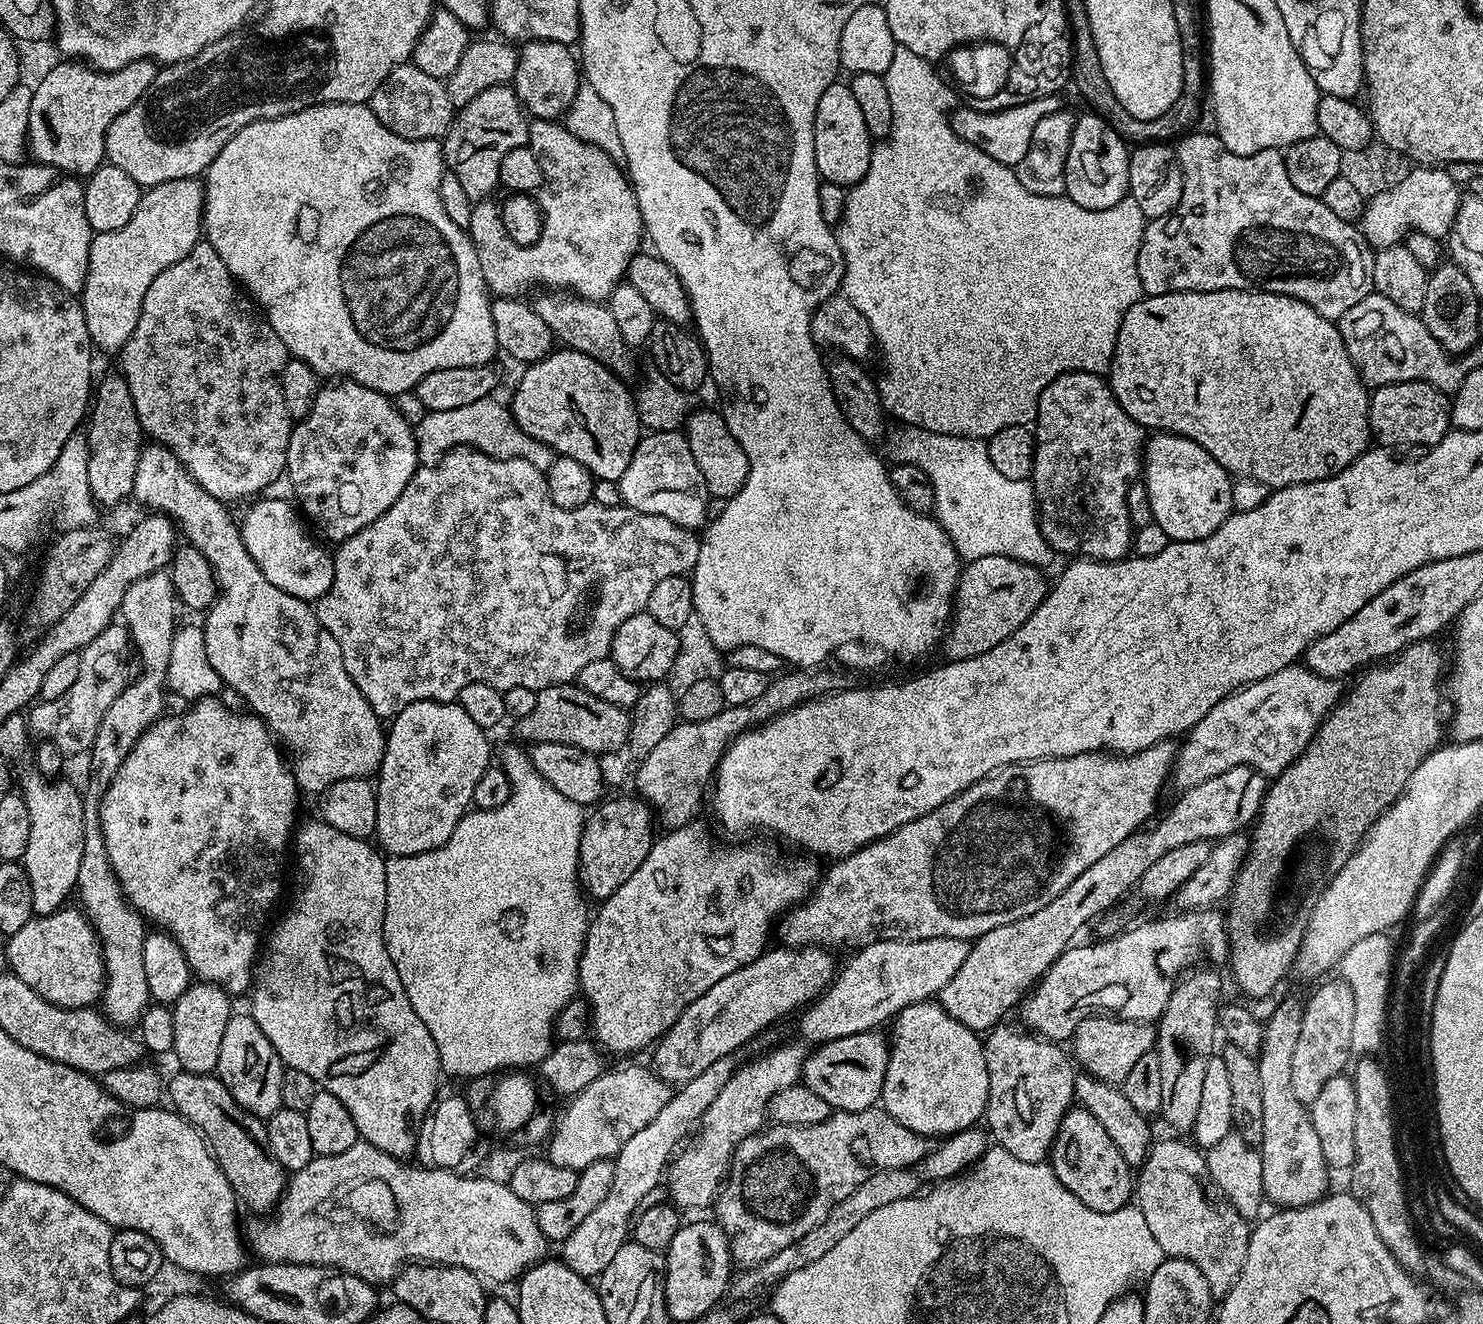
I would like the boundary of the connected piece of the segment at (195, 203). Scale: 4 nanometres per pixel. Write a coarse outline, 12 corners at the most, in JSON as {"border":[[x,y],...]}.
{"border":[[199,179],[155,184],[92,237],[93,349],[119,353],[150,282],[204,227]]}

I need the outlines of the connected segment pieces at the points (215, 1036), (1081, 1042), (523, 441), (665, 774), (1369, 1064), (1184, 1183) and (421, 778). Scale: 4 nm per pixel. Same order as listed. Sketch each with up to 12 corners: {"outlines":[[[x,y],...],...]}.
{"outlines":[[[193,982],[171,1009],[181,1069],[215,1073],[229,993]],[[1097,1014],[1076,1027],[1071,1055],[1087,1075],[1123,1085],[1156,1047],[1151,1023]],[[416,392],[394,397],[431,466],[452,448],[522,458],[547,473],[557,453],[516,425],[496,398],[426,414]],[[788,670],[754,702],[676,723],[642,757],[637,788],[659,827],[695,817],[728,745],[837,691]],[[1356,1068],[1351,1195],[1396,1261],[1424,1252],[1404,1193],[1389,1073]],[[1157,1139],[1138,1206],[1165,1257],[1198,1266],[1223,1298],[1250,1224],[1204,1193],[1205,1153]],[[456,702],[391,717],[374,784],[389,857],[448,841],[493,763]]]}

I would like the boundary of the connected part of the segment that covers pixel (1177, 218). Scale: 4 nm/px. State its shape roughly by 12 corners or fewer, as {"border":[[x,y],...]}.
{"border":[[1175,145],[1147,221],[1150,296],[1227,288],[1338,321],[1373,291],[1359,227],[1294,190],[1283,151]]}

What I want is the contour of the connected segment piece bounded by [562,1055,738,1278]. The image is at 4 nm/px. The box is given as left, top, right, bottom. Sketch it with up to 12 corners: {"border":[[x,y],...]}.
{"border":[[718,1058],[679,1085],[614,1158],[601,1204],[562,1242],[596,1278],[630,1218],[736,1072]]}

